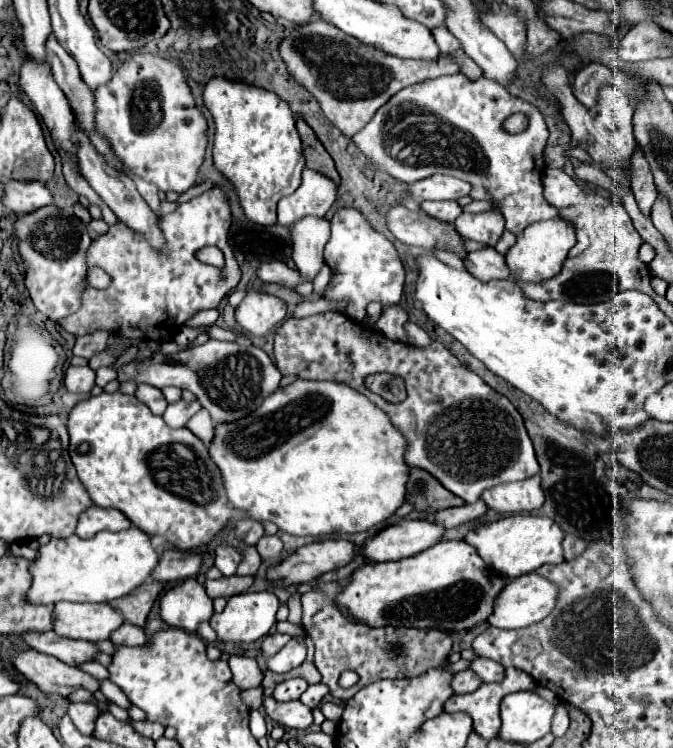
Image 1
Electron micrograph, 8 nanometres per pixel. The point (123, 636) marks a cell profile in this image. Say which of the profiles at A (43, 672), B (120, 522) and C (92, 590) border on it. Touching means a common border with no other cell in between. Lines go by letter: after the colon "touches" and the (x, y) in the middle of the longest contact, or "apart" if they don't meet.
A: apart
B: apart
C: apart

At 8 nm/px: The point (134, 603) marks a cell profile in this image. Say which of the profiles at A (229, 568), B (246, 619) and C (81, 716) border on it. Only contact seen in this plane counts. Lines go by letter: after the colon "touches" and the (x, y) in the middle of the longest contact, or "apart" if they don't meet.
A: apart
B: apart
C: apart

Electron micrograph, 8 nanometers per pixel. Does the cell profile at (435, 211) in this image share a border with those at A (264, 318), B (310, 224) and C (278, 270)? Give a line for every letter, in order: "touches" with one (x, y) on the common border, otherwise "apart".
A: apart
B: apart
C: apart

